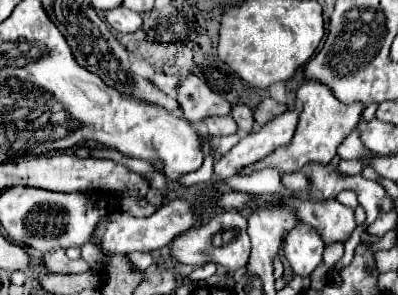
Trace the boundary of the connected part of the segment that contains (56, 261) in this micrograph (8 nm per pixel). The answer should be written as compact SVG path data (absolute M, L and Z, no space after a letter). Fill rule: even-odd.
M53 250L43 256L43 264L52 274L75 275L83 274L89 270L89 264L79 258L79 260L69 260L65 256L65 250Z

